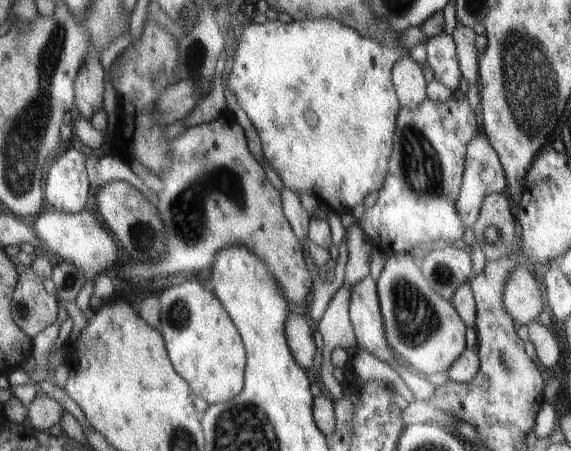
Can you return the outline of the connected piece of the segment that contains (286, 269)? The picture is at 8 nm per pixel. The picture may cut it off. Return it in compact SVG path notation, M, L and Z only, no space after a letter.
M226 110L217 120L188 127L182 135L172 139L170 145L171 166L161 178L164 191L159 194L158 203L167 229L167 252L159 262L128 267L124 273L128 277L140 275L146 279L162 279L168 275L172 277L176 271L184 271L202 279L209 274L214 258L221 249L240 244L256 252L270 266L290 303L304 304L312 292L312 275L304 261L304 249L300 245L299 236L284 215L282 195L266 177L264 166L252 155L246 133L232 112Z

